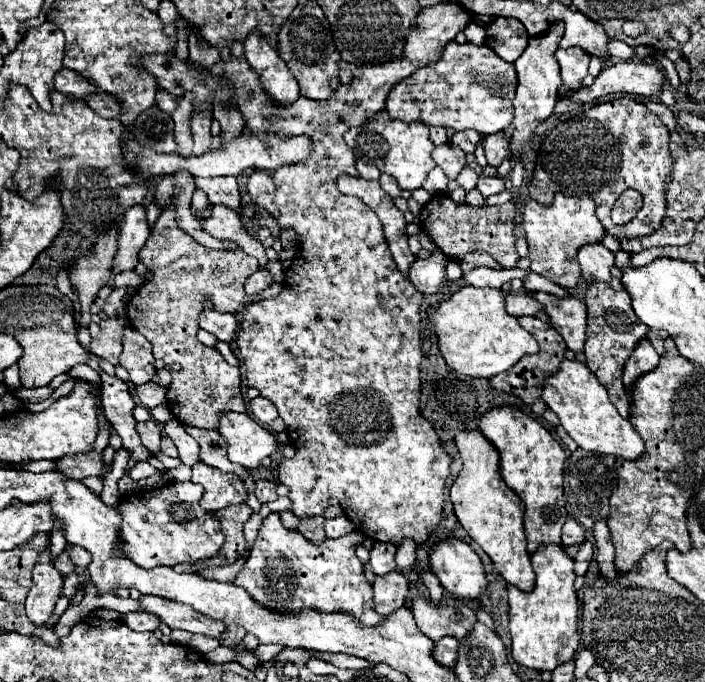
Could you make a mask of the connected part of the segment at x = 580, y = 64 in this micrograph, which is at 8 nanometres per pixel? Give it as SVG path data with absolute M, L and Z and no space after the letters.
M570 46L570 48L564 48L564 50L558 48L556 60L562 68L562 82L564 82L564 86L560 88L560 96L566 98L582 86L582 80L588 74L590 54L582 48L578 48L578 46Z

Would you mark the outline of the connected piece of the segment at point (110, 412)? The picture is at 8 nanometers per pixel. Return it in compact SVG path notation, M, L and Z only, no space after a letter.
M104 372L100 376L102 376L100 396L102 396L102 410L106 414L106 420L114 426L114 430L122 438L122 448L130 452L132 460L148 460L150 452L140 442L140 436L136 432L136 420L132 416L136 404L130 396L128 384Z

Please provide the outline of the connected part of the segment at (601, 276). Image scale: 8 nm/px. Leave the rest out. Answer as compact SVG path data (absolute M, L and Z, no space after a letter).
M588 244L578 250L578 264L582 268L586 282L592 282L592 280L610 282L612 280L610 268L614 266L614 252L610 252L602 244Z

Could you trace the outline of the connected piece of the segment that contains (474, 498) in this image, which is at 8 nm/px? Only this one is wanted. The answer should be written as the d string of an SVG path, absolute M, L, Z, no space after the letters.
M462 430L454 436L454 444L460 450L460 458L464 462L462 466L462 480L456 480L450 488L450 498L454 502L454 512L462 528L468 532L468 536L482 546L482 550L492 558L496 570L504 576L508 584L516 584L522 590L532 590L534 588L534 570L530 564L530 554L526 550L526 536L524 536L524 526L522 526L522 516L524 516L524 504L516 496L514 490L506 486L500 474L500 454L498 450L482 436L480 430Z

